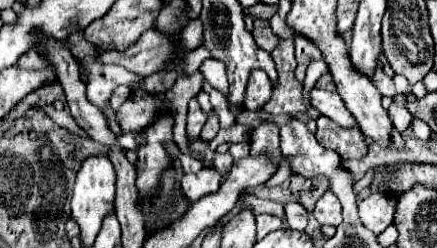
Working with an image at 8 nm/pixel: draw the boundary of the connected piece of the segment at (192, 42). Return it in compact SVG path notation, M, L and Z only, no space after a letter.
M192 19L184 27L184 31L180 33L180 39L182 39L182 47L186 51L192 51L192 49L200 47L202 45L202 23L200 23L200 19Z

